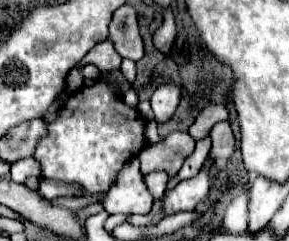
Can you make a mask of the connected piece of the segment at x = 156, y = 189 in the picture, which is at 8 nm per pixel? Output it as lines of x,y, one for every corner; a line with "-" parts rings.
151,172
151,174
147,174
143,180
145,180
149,192
153,192
155,198
161,198
161,196
165,194
165,188
167,188
167,182
169,182
169,176
167,176
165,172

